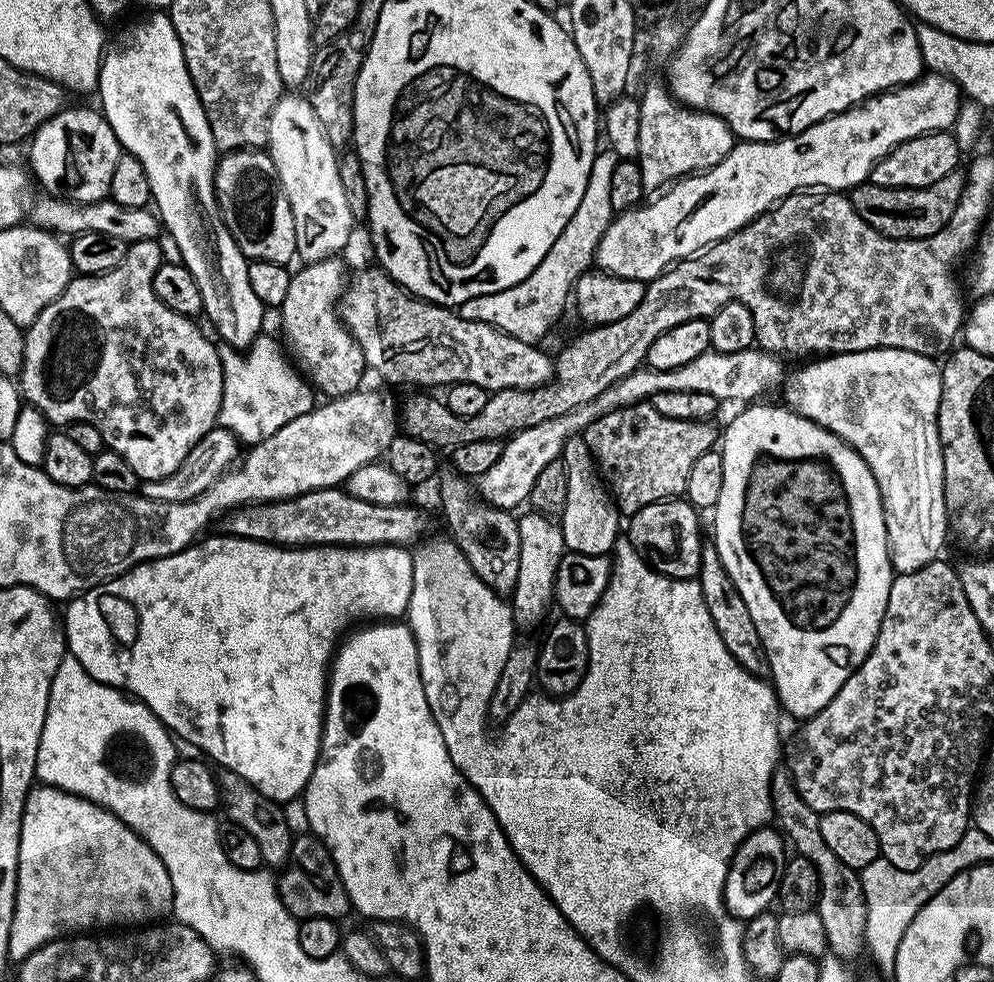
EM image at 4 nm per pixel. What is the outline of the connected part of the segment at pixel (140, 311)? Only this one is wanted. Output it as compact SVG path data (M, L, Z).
M143 240L129 244L126 250L126 258L114 266L114 270L104 273L102 276L73 275L72 280L62 290L62 294L50 306L38 314L35 322L27 325L24 334L24 357L22 358L22 370L18 377L18 388L23 399L31 407L34 407L44 416L49 425L67 426L78 422L90 422L90 426L98 426L98 434L102 434L105 445L111 451L122 454L126 462L134 470L134 474L141 481L160 480L170 474L174 474L182 465L183 459L194 449L195 444L202 439L212 428L217 427L219 408L222 406L224 365L219 358L219 350L215 343L204 337L202 329L196 325L197 321L190 316L183 316L170 306L166 306L154 294L154 274L160 269L162 257L160 255L160 241Z

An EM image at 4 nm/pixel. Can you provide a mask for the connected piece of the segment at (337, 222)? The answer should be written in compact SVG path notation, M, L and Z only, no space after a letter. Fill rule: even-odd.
M300 94L281 95L280 101L272 108L268 119L268 143L266 151L274 162L276 173L280 179L282 190L290 202L290 210L294 214L294 234L296 235L296 256L301 261L313 264L331 256L340 256L352 236L354 221L350 214L350 206L346 206L346 194L342 191L342 178L338 178L337 149L330 146L318 118L314 118L314 110L310 102Z

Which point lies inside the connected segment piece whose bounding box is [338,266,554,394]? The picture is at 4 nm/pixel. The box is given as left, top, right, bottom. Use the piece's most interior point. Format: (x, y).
(405, 339)

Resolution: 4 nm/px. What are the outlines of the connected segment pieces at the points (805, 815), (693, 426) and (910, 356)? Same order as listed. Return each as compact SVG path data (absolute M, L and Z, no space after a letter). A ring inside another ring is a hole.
M777 767L772 776L772 811L779 831L792 844L795 855L804 856L818 870L820 897L814 911L822 918L822 927L826 930L827 951L836 958L849 958L865 951L864 931L866 930L866 898L862 890L860 873L855 868L846 866L835 856L830 846L822 838L820 825L821 813L814 811L806 802L802 802L802 794L794 786L794 778L787 767ZM780 823L780 824L779 824Z
M651 403L627 404L625 408L616 408L598 417L582 433L583 440L596 460L596 467L611 493L619 511L631 514L650 506L650 502L671 500L683 497L686 493L686 482L690 478L690 469L702 454L713 451L718 444L718 428L715 423L706 420L679 420L666 418L652 408Z
M875 348L874 350L862 350L861 352L837 352L825 355L815 362L805 363L808 364L805 368L800 369L793 376L791 373L782 384L782 389L784 388L783 403L787 407L800 416L805 416L807 420L814 421L818 426L831 430L835 436L842 438L862 457L866 462L866 466L870 466L870 470L874 474L874 482L878 482L878 490L884 507L886 534L888 535L888 556L892 559L893 569L897 573L913 572L922 566L926 566L931 560L937 559L943 553L940 551L944 548L944 539L949 539L950 536L948 511L944 501L944 476L932 476L930 470L928 470L928 460L926 460L926 456L928 456L928 450L926 450L928 436L940 436L938 432L928 432L928 428L926 428L926 424L936 424L938 422L938 406L942 398L941 365L936 363L937 361L933 357L923 356L910 350L898 350L897 348Z

